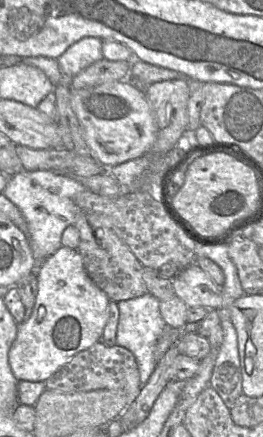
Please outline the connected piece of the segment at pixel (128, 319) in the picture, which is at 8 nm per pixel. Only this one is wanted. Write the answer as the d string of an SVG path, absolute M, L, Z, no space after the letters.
M151 293L117 302L119 321L117 326L116 345L130 350L137 361L140 382L144 385L154 372L156 361L156 344L167 325L160 313L160 300Z

